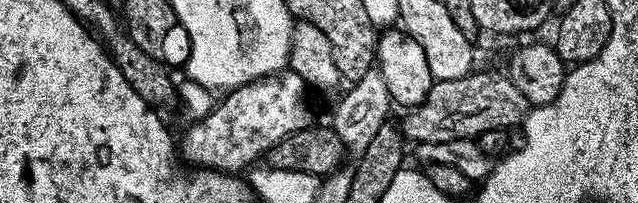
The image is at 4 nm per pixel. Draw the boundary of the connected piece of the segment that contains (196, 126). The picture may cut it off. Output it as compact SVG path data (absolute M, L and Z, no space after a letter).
M281 72L266 78L259 78L256 82L247 82L245 86L238 86L229 91L209 114L200 121L193 121L185 132L184 139L179 139L178 150L185 163L205 170L218 170L222 174L239 175L240 170L247 168L251 162L261 161L274 144L278 144L286 136L306 129L313 125L312 106L308 103L309 91L303 80L291 72Z

